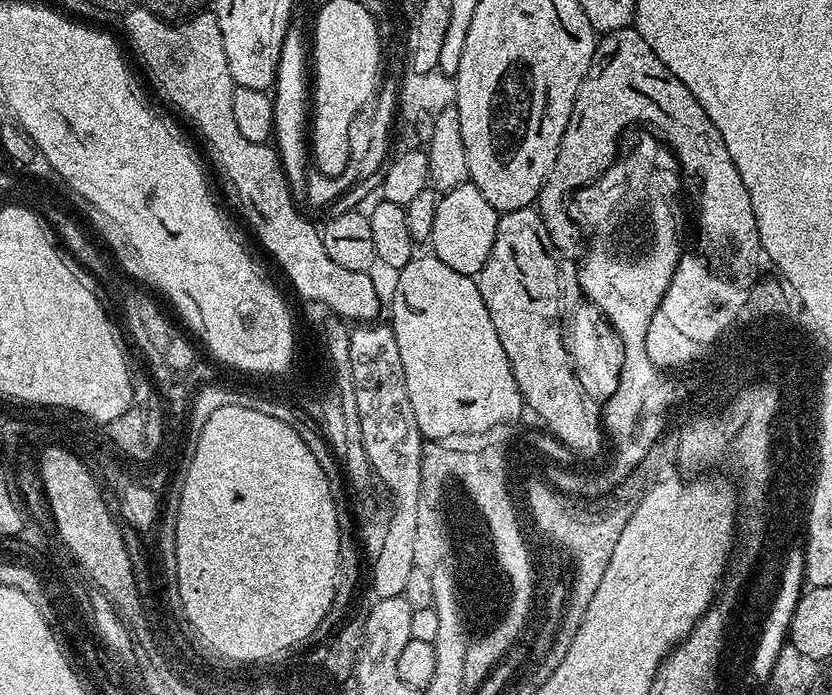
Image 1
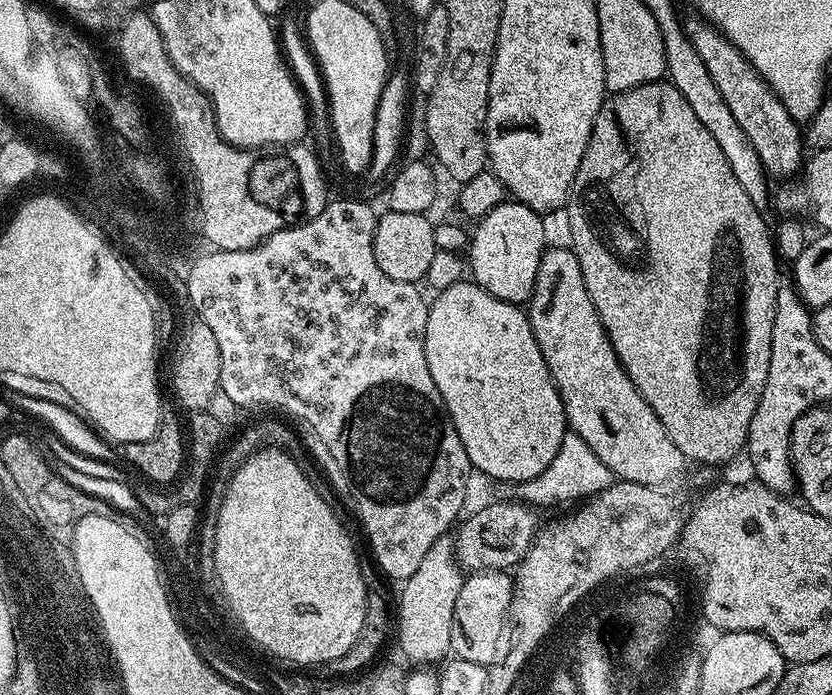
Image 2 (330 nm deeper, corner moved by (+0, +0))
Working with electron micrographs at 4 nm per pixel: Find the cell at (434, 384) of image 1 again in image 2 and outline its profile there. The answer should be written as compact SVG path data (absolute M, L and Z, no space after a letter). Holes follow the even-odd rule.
M471 279L460 280L454 286L446 286L446 290L435 293L431 297L426 318L426 366L430 366L430 375L434 377L434 386L438 386L438 394L442 394L442 402L452 419L454 430L458 430L458 438L462 438L462 446L466 446L466 454L470 458L473 469L492 480L509 480L512 486L530 478L538 478L550 462L554 462L554 454L558 454L558 446L562 446L562 438L569 431L568 419L564 413L564 403L560 397L558 386L550 374L550 366L546 366L546 358L542 358L542 350L538 346L538 338L534 338L534 330L528 321L527 311L521 305L511 304L502 298L494 298L487 290Z

